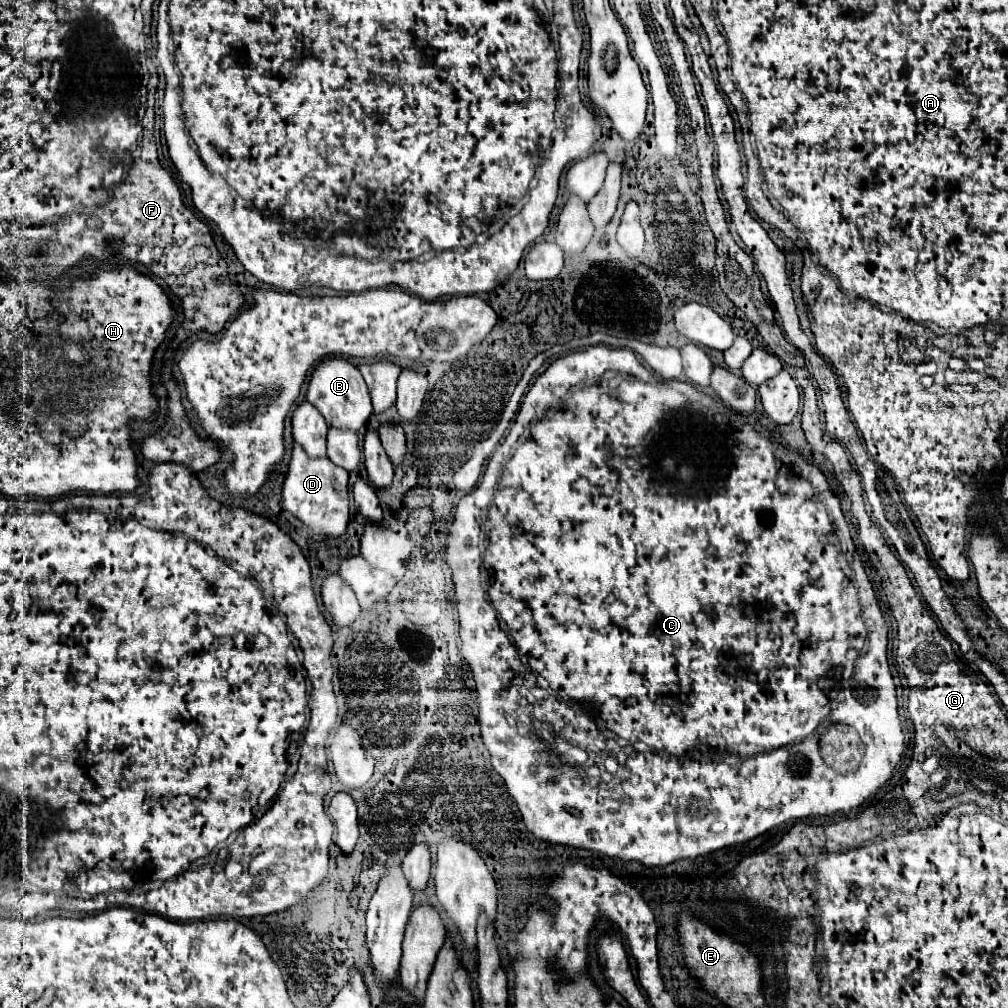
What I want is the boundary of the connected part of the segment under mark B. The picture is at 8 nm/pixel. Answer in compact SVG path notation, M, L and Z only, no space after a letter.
M339 357L325 359L323 363L315 367L311 381L309 381L307 399L323 413L327 425L339 427L339 429L359 431L367 423L369 415L373 413L369 389L367 389L363 375L353 363L349 363L347 359L339 359Z

